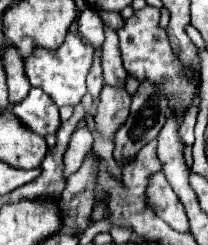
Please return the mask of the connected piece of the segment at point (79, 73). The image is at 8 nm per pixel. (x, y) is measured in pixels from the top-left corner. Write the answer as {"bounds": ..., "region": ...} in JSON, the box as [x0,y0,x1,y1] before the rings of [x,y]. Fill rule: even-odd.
{"bounds":[25,30,95,106],"region":[[[69,30],[67,40],[59,48],[55,48],[55,52],[47,48],[35,48],[35,52],[31,52],[31,56],[25,60],[25,70],[29,68],[31,86],[45,90],[55,100],[57,106],[65,104],[77,106],[85,94],[85,76],[93,64],[93,56],[95,56],[93,44],[87,44],[77,32]]]}

